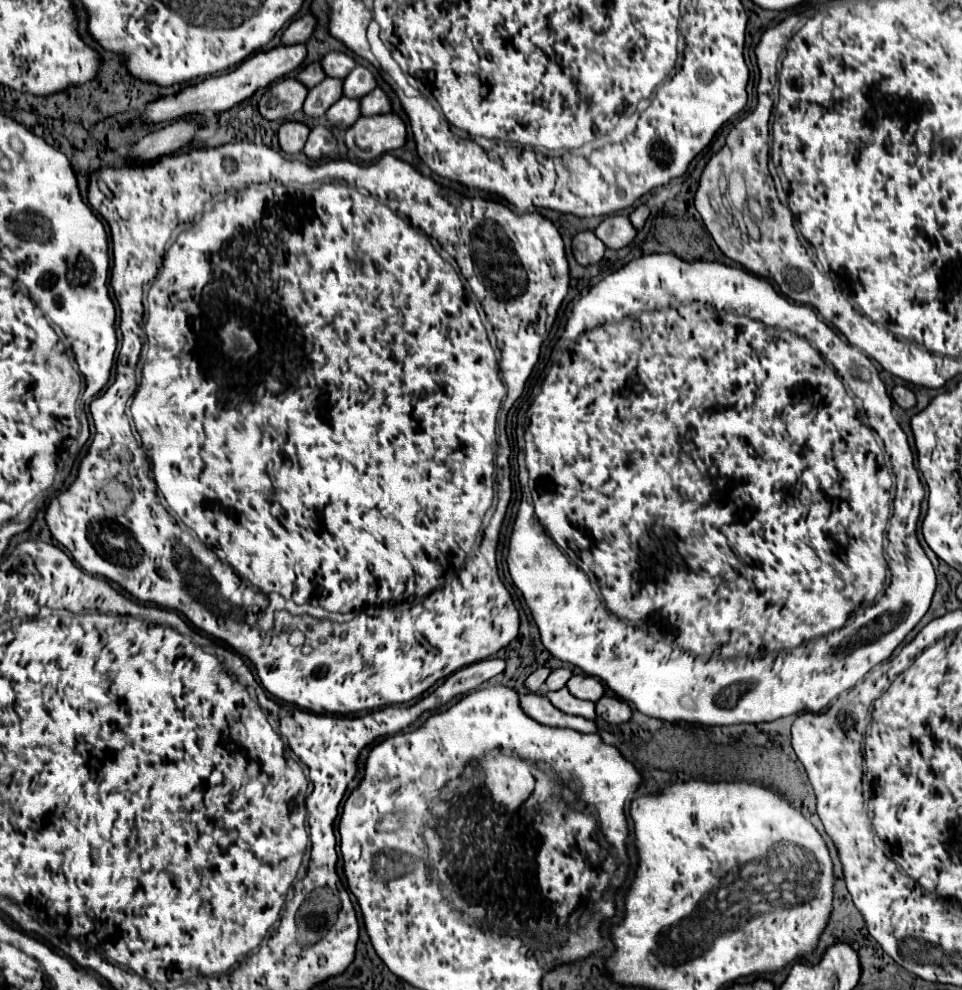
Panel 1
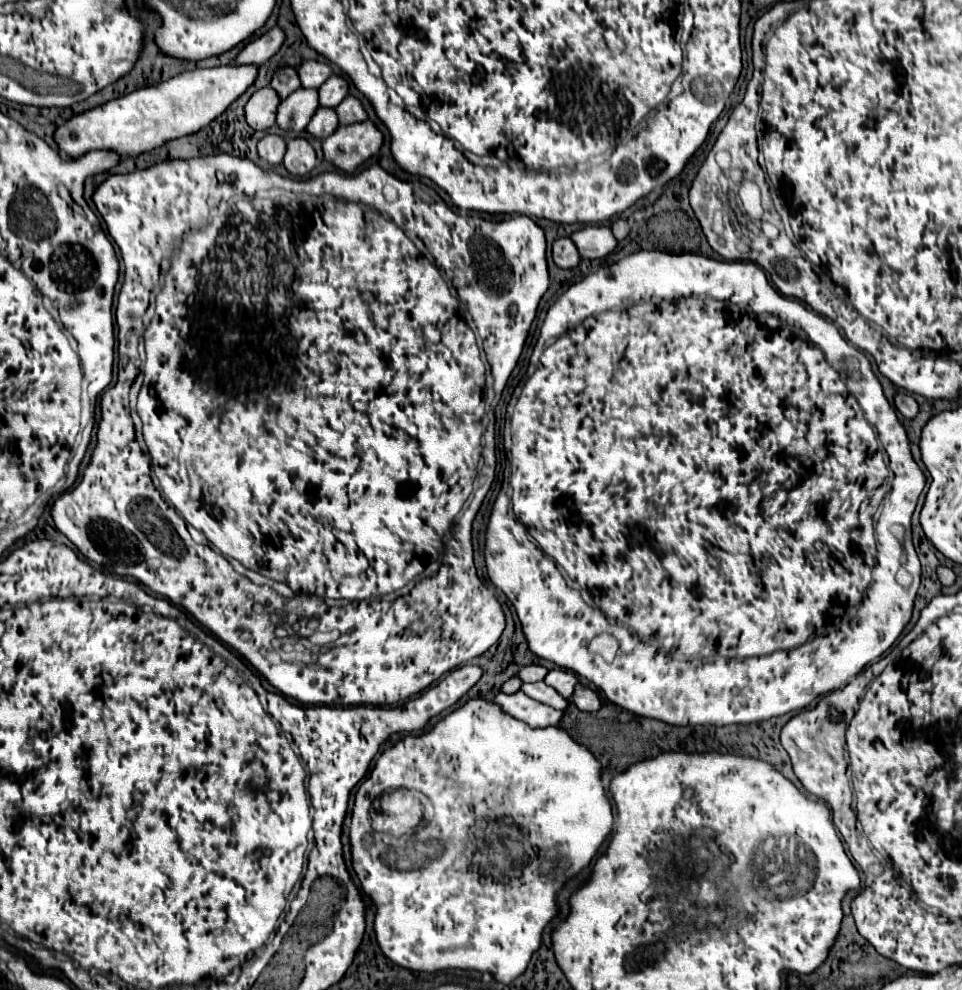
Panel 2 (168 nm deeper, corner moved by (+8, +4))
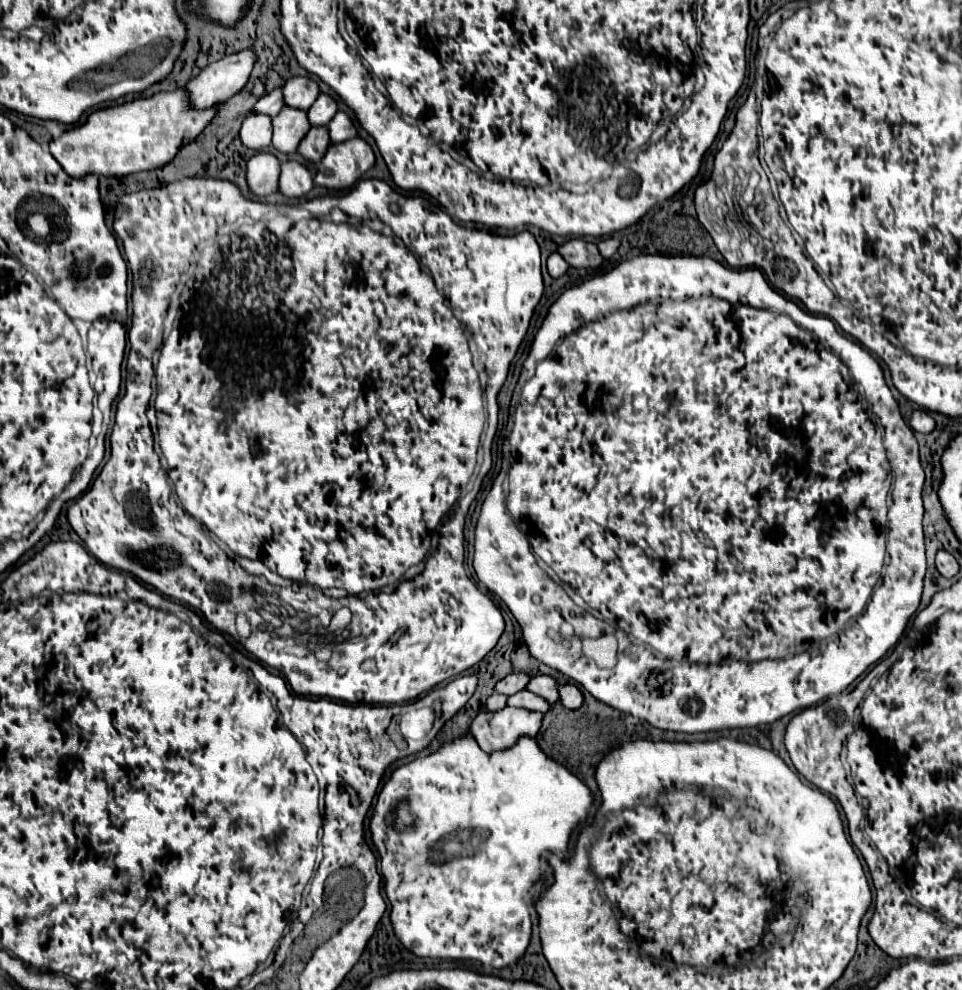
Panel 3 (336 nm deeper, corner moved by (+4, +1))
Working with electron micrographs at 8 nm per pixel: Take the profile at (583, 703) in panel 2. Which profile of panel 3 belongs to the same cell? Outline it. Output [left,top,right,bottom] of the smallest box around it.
[558,685,582,709]

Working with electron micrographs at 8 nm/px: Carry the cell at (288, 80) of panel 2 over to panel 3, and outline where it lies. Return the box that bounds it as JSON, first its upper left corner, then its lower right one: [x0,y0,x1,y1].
[250,89,282,117]

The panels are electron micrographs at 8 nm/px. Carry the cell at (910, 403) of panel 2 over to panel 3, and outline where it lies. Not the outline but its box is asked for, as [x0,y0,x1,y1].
[910,411,936,433]

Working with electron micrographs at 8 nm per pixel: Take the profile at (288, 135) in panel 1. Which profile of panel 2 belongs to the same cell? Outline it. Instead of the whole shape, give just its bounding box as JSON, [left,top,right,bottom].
[258,134,286,164]

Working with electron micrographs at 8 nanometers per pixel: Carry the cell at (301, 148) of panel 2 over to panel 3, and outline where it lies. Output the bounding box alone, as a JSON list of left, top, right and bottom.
[278,161,312,199]

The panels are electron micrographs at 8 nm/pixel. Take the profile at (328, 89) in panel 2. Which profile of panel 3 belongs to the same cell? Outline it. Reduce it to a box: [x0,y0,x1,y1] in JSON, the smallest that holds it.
[308,95,338,127]

